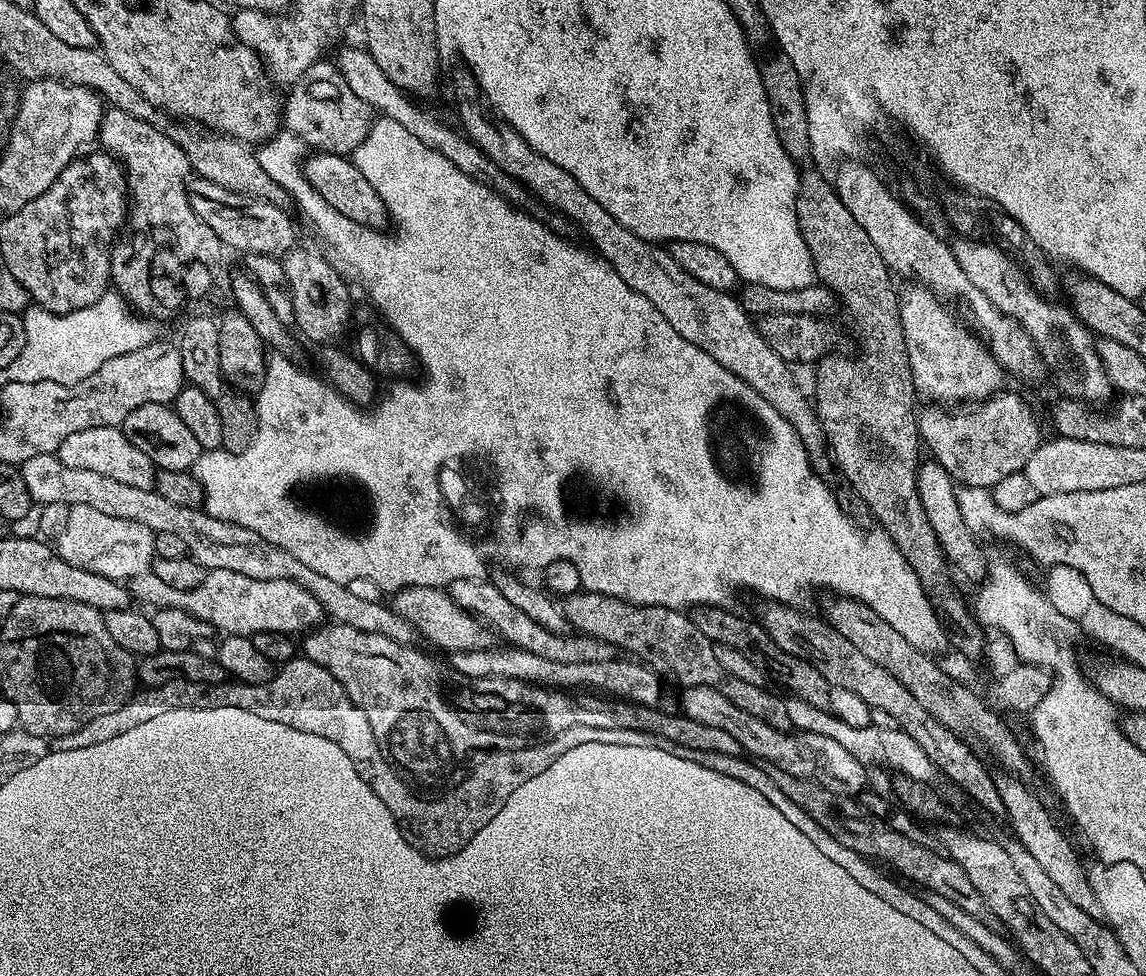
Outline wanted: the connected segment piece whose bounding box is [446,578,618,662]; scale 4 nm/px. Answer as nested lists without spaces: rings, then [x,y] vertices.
[[[462,578],[447,585],[446,591],[456,605],[476,617],[481,624],[487,626],[497,637],[500,636],[505,645],[528,650],[530,654],[538,654],[538,658],[548,658],[553,662],[606,662],[615,660],[618,650],[612,644],[602,642],[593,636],[569,634],[546,630],[534,618],[529,618],[518,606],[514,606],[503,595],[502,590],[488,578]]]

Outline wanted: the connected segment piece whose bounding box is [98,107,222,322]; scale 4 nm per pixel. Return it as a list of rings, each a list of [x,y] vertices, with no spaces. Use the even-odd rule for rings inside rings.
[[[109,107],[101,118],[98,144],[108,155],[120,161],[130,197],[126,227],[112,245],[111,283],[133,312],[153,322],[168,320],[183,310],[187,300],[204,296],[211,290],[212,275],[216,272],[216,263],[222,251],[220,239],[214,230],[210,230],[210,226],[206,226],[206,222],[202,222],[202,218],[198,218],[198,214],[194,214],[190,206],[188,159],[167,132],[142,122],[142,118],[134,118],[134,114]]]

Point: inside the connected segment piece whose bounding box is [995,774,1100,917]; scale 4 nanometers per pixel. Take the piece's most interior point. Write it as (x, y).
(1031, 824)

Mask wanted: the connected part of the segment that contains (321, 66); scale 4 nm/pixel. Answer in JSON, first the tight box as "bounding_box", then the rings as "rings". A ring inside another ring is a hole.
{"bounding_box":[282,58,374,156],"rings":[[[324,58],[317,60],[287,89],[288,100],[286,96],[282,104],[282,124],[309,149],[348,156],[362,146],[366,134],[370,134],[374,113],[350,86],[346,86],[346,78],[342,78],[335,63],[326,61]]]}

